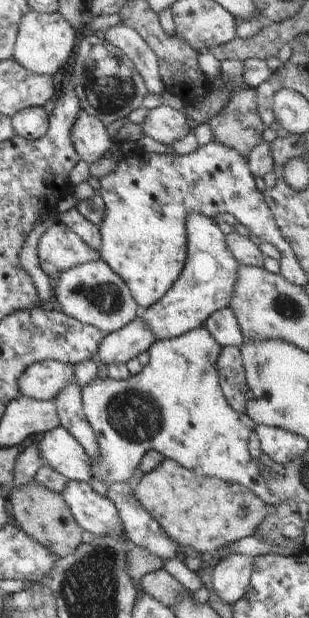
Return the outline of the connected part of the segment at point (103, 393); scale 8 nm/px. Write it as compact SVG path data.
M203 325L174 338L157 340L148 349L149 363L138 374L129 376L129 379L97 377L80 387L84 412L100 447L98 460L90 459L93 478L103 481L107 486L115 482L127 482L135 469L140 467L145 453L155 450L197 475L245 486L269 507L276 507L282 502L270 492L247 446L249 435L257 424L246 413L239 415L233 411L220 388L216 361L221 348Z

